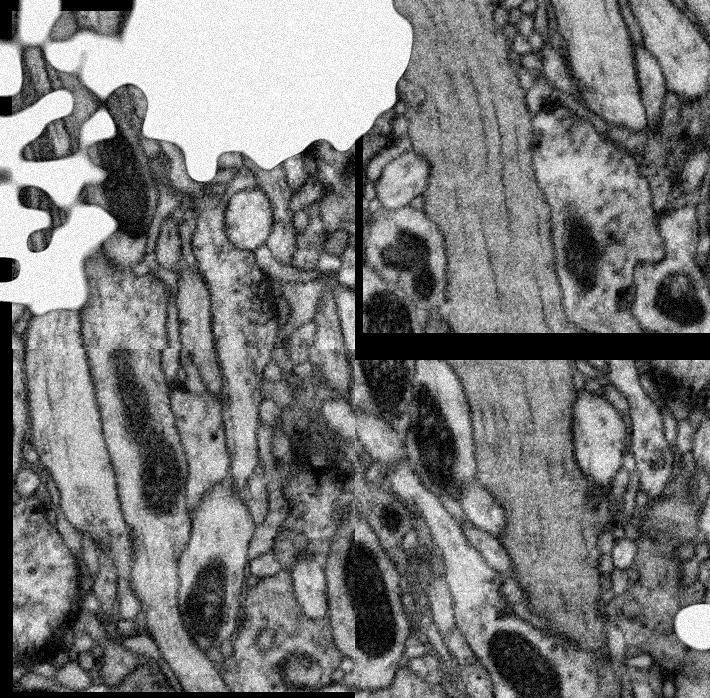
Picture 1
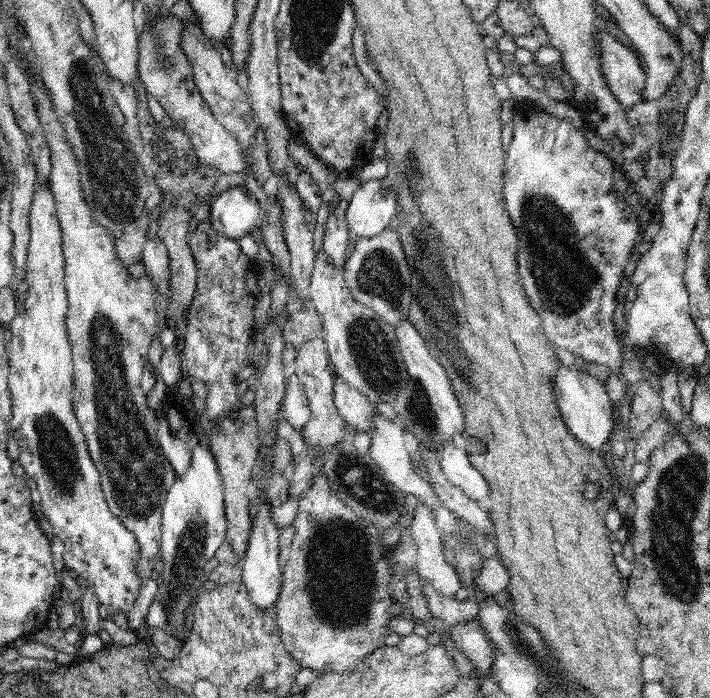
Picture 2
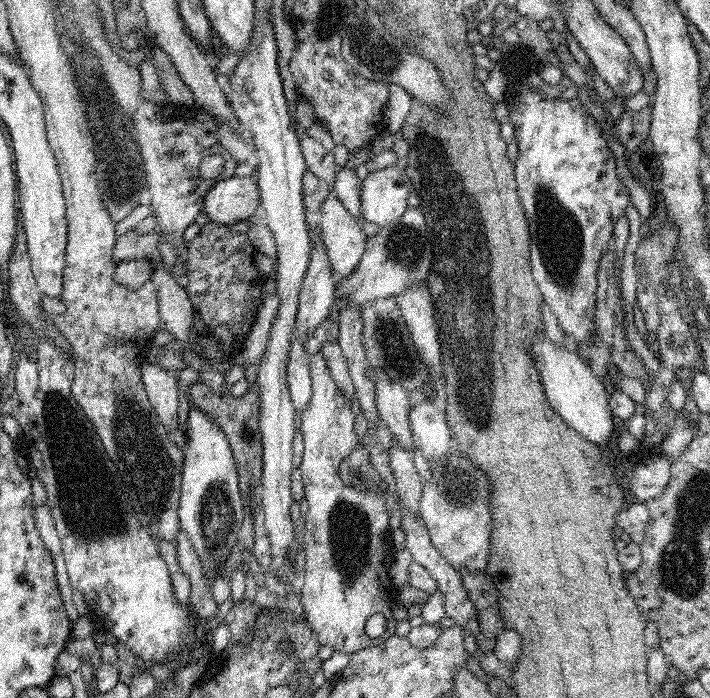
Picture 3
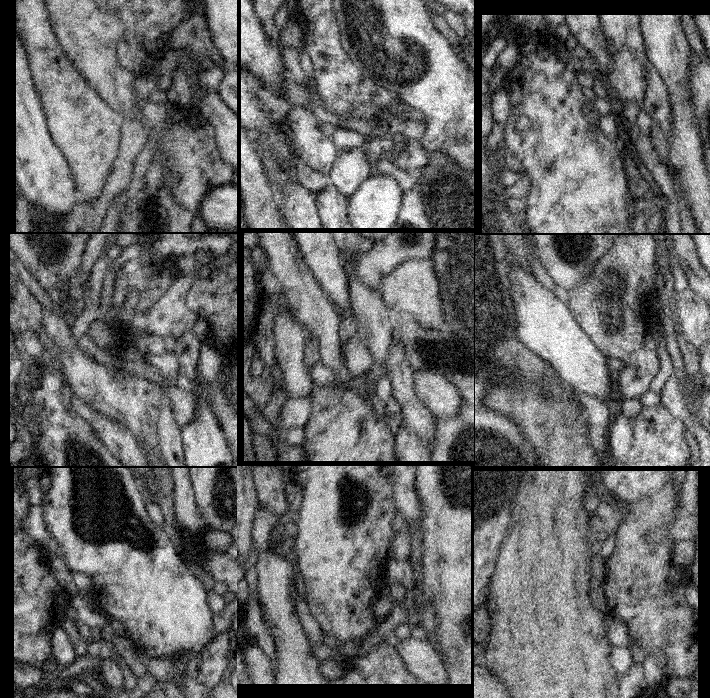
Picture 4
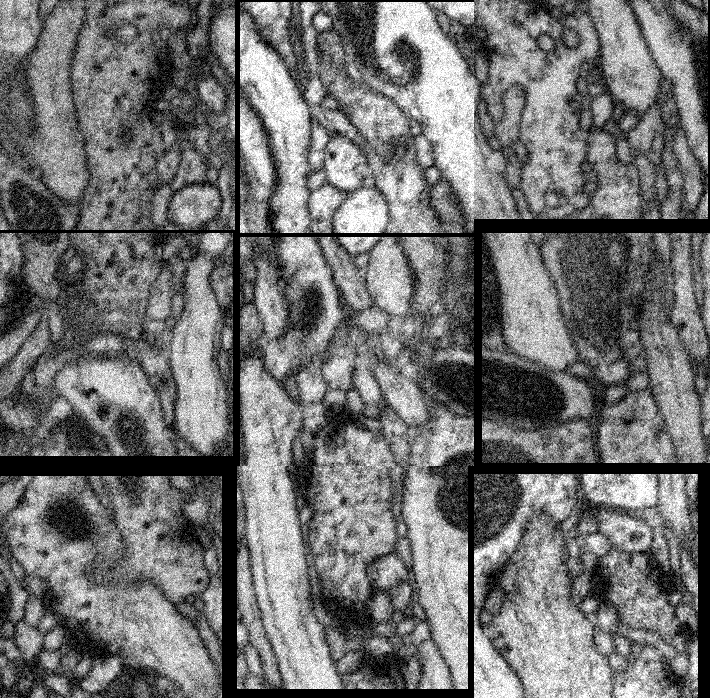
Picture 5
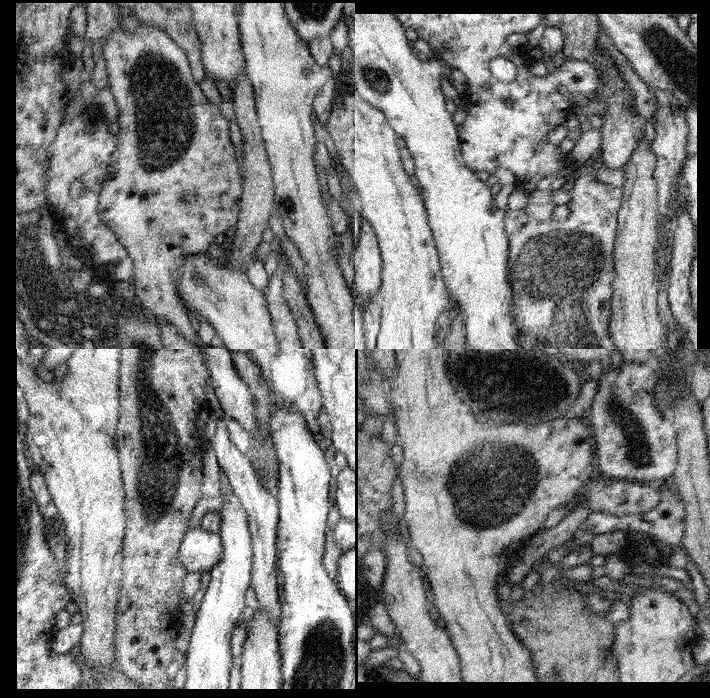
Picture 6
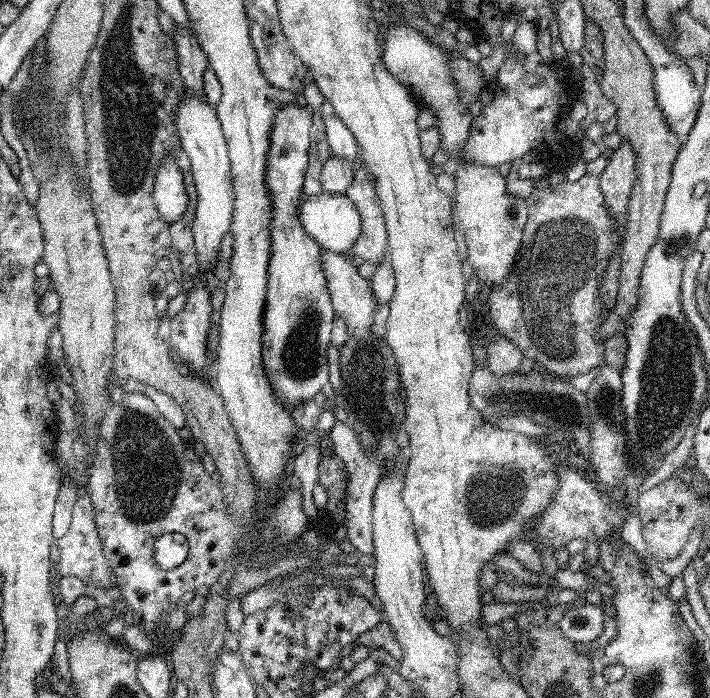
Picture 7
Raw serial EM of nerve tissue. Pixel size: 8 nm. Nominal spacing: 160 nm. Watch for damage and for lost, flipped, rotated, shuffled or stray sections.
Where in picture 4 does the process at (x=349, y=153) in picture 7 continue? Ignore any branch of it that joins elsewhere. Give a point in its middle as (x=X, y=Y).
(x=352, y=168)

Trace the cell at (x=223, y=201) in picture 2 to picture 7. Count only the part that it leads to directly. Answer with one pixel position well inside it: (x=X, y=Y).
(x=171, y=198)

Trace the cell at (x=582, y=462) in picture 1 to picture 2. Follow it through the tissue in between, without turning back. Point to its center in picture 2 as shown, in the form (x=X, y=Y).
(x=587, y=409)

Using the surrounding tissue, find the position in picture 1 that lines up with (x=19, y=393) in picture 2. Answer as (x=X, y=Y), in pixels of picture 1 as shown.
(x=33, y=379)

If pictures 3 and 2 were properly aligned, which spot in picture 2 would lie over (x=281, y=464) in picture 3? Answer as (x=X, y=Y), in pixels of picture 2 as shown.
(x=271, y=463)

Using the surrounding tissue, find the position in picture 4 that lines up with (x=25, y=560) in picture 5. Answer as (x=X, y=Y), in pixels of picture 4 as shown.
(x=64, y=551)

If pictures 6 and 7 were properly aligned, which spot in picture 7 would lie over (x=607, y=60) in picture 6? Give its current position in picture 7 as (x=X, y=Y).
(x=617, y=36)

